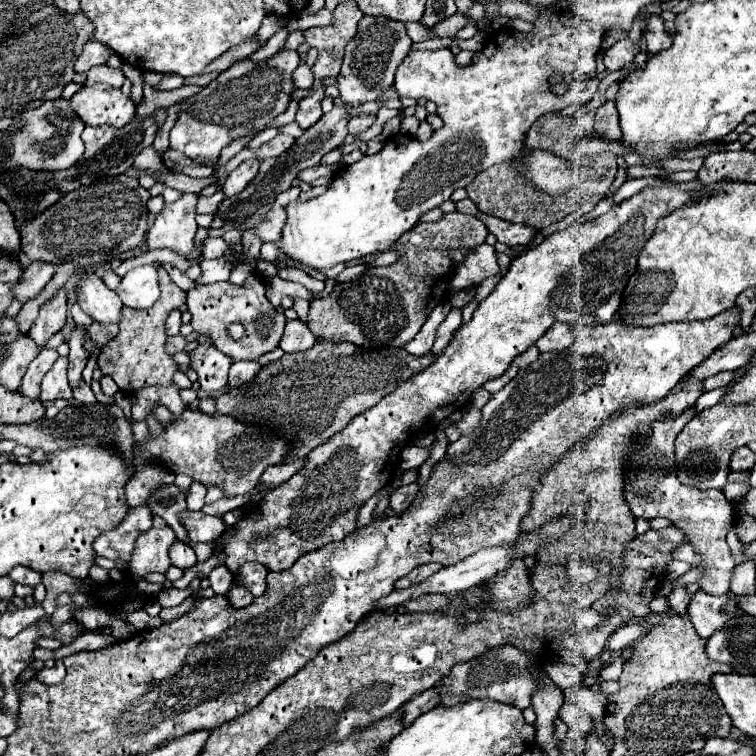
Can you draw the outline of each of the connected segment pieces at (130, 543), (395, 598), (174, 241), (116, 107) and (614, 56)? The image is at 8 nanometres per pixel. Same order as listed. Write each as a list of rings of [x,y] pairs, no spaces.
[[[145,506],[131,508],[127,518],[119,524],[119,528],[113,528],[109,532],[103,532],[95,542],[93,548],[99,556],[111,558],[111,560],[123,560],[129,562],[131,552],[135,548],[135,540],[139,534],[147,532],[151,524],[151,510]]]
[[[497,546],[497,548],[483,548],[479,550],[475,556],[469,556],[467,560],[455,564],[455,566],[445,566],[441,568],[439,572],[435,572],[433,576],[429,576],[427,580],[423,580],[421,584],[415,584],[407,590],[393,590],[391,596],[385,596],[383,600],[379,600],[379,604],[375,604],[375,610],[385,610],[385,608],[391,608],[391,606],[399,606],[415,596],[423,596],[423,592],[439,592],[439,594],[449,594],[449,592],[463,592],[467,588],[473,588],[481,582],[485,582],[487,578],[495,576],[499,570],[505,570],[509,566],[511,558],[509,558],[509,552],[507,548],[503,546]]]
[[[183,194],[173,204],[165,204],[149,228],[147,248],[169,248],[179,256],[187,256],[193,250],[193,238],[199,228],[195,222],[197,200],[197,194]]]
[[[107,84],[83,86],[73,98],[71,108],[85,126],[113,126],[121,128],[135,116],[135,104],[119,88]]]
[[[623,38],[619,40],[615,46],[611,46],[607,52],[605,52],[605,68],[609,72],[615,72],[615,70],[621,70],[625,66],[629,66],[633,60],[635,60],[635,54],[639,52],[639,46],[633,46],[631,40]]]

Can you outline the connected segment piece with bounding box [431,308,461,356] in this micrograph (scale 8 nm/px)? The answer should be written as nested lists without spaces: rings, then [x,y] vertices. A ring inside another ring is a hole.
[[[451,308],[447,318],[437,328],[437,338],[435,338],[435,344],[431,348],[435,356],[439,356],[443,352],[443,348],[451,342],[453,334],[459,330],[459,326],[461,326],[461,308]]]

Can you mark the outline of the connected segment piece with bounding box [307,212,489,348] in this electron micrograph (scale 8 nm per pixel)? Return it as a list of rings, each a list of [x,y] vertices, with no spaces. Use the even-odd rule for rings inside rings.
[[[461,212],[445,214],[435,224],[417,224],[395,242],[393,250],[403,254],[397,262],[391,266],[367,268],[357,278],[335,284],[329,296],[313,300],[307,316],[309,330],[317,338],[353,342],[363,348],[405,346],[421,330],[429,316],[428,311],[449,297],[449,282],[459,266],[445,252],[451,248],[473,250],[485,242],[487,234],[489,232],[481,220]]]

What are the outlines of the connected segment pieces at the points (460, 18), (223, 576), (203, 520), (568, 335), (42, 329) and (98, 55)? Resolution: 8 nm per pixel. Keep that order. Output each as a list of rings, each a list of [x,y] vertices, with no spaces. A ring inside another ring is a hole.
[[[457,12],[457,14],[449,16],[447,20],[441,20],[439,24],[435,24],[435,28],[429,28],[429,32],[437,38],[453,38],[457,34],[457,30],[467,26],[467,24],[475,24],[475,22],[471,22],[467,16]]]
[[[217,566],[213,568],[213,572],[209,574],[209,582],[211,582],[211,588],[215,594],[227,594],[231,582],[233,582],[233,574],[225,568],[225,566]]]
[[[183,512],[183,524],[187,524],[187,536],[191,542],[213,542],[225,530],[223,518],[207,516],[203,512]]]
[[[555,322],[537,342],[535,346],[539,352],[551,352],[551,350],[565,350],[573,342],[573,332],[571,326],[565,322]]]
[[[59,290],[39,308],[39,316],[33,328],[29,330],[29,336],[43,348],[45,342],[65,326],[65,320],[67,320],[67,292]]]
[[[91,40],[83,46],[83,54],[75,62],[75,72],[89,72],[89,68],[93,68],[93,66],[107,64],[109,56],[111,56],[111,48]]]

